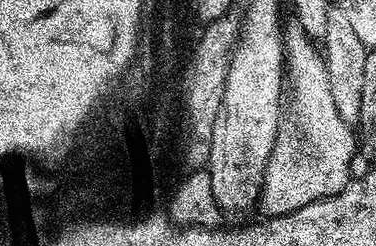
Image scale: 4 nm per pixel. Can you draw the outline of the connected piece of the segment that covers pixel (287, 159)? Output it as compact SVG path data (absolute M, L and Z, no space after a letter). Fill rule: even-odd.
M291 19L284 27L284 63L288 68L288 111L294 114L294 131L298 135L279 138L270 154L257 201L266 217L287 215L312 201L332 197L345 189L352 178L350 162L354 159L356 135L350 132L351 126L342 120L340 113L336 113L332 89L328 86L326 56L310 44L313 42L302 20Z

